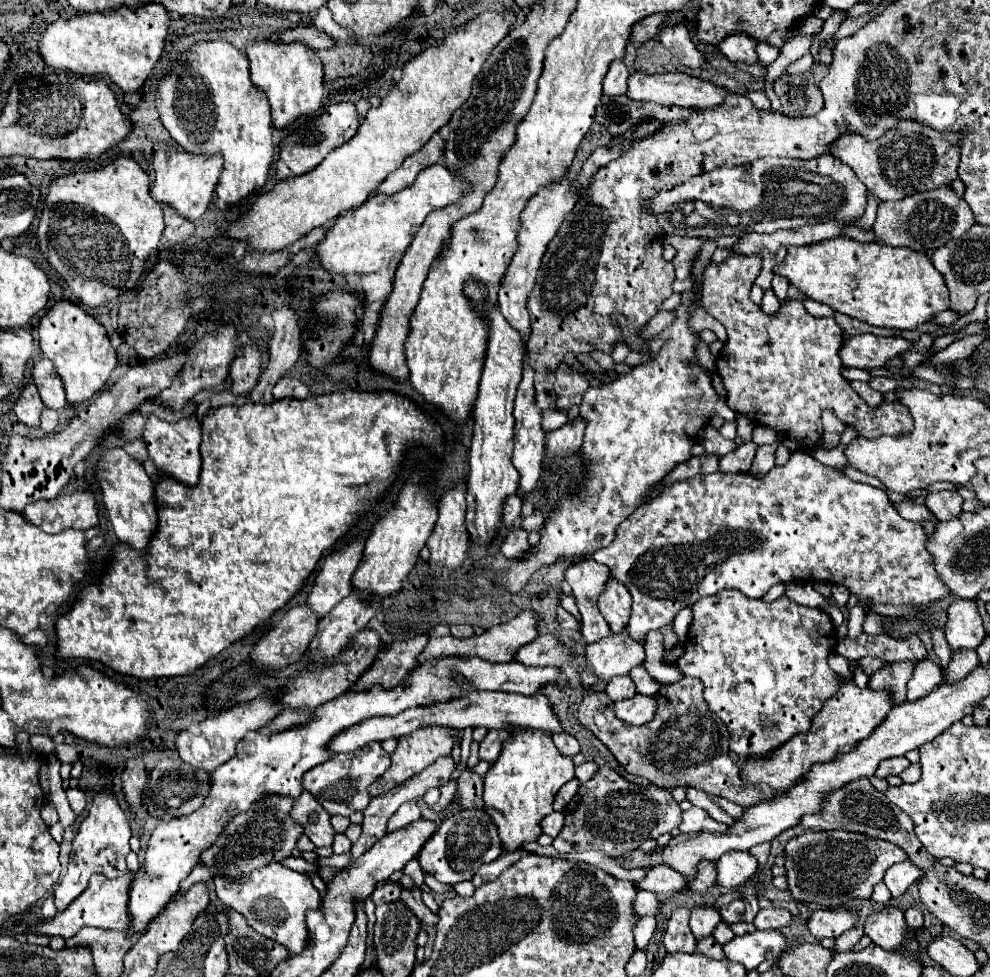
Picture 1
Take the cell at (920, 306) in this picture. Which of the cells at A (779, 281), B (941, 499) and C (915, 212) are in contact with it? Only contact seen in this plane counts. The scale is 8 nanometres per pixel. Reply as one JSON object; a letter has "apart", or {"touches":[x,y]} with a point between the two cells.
{"A":{"touches":[784,277]},"B":"apart","C":{"touches":[903,246]}}

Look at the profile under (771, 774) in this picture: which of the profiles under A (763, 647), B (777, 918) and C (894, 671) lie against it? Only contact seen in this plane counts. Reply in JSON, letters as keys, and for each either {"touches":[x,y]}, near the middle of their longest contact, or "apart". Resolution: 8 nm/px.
{"A":{"touches":[795,735]},"B":"apart","C":{"touches":[885,688]}}

